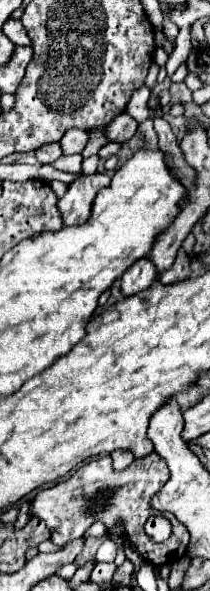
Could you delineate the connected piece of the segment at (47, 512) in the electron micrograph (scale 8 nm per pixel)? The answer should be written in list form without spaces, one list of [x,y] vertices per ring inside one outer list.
[[[158,453],[136,459],[128,469],[120,473],[112,469],[110,455],[104,455],[76,469],[74,475],[68,477],[66,481],[42,489],[32,501],[30,515],[34,517],[38,515],[42,517],[42,521],[46,521],[46,527],[52,533],[52,543],[56,545],[66,545],[72,539],[80,539],[88,531],[88,527],[96,521],[102,521],[106,529],[112,529],[118,519],[124,519],[126,539],[138,547],[144,561],[150,561],[154,567],[168,565],[170,561],[184,557],[186,553],[188,547],[186,527],[178,521],[170,521],[172,523],[170,539],[166,543],[152,543],[150,537],[144,533],[144,523],[148,521],[150,513],[154,513],[150,509],[150,497],[162,489],[164,481],[168,481],[169,477],[166,463],[162,457],[158,457]]]

